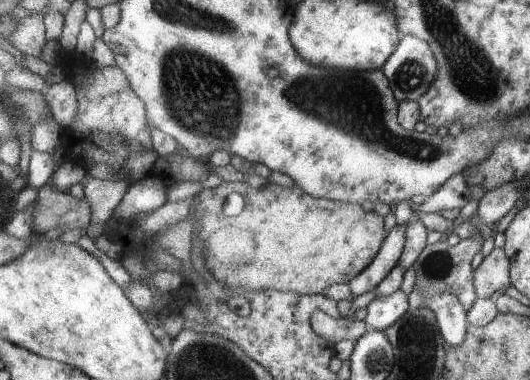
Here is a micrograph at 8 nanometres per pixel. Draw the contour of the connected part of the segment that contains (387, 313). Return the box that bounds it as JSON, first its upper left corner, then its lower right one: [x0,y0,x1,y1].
[364,289,410,332]

